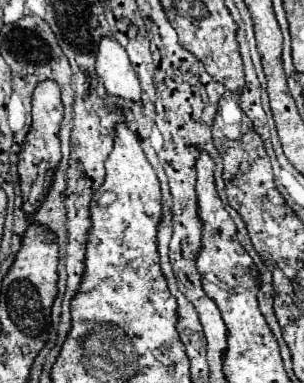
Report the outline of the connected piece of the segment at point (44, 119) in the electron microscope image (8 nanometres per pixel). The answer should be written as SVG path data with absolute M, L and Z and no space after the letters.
M42 81L36 85L32 93L32 127L24 139L24 145L18 153L18 175L20 175L20 187L24 193L24 211L26 215L34 213L34 205L28 203L28 191L30 185L38 177L38 163L48 161L52 167L60 161L60 141L58 141L58 129L62 121L62 101L60 101L60 89L54 81Z

